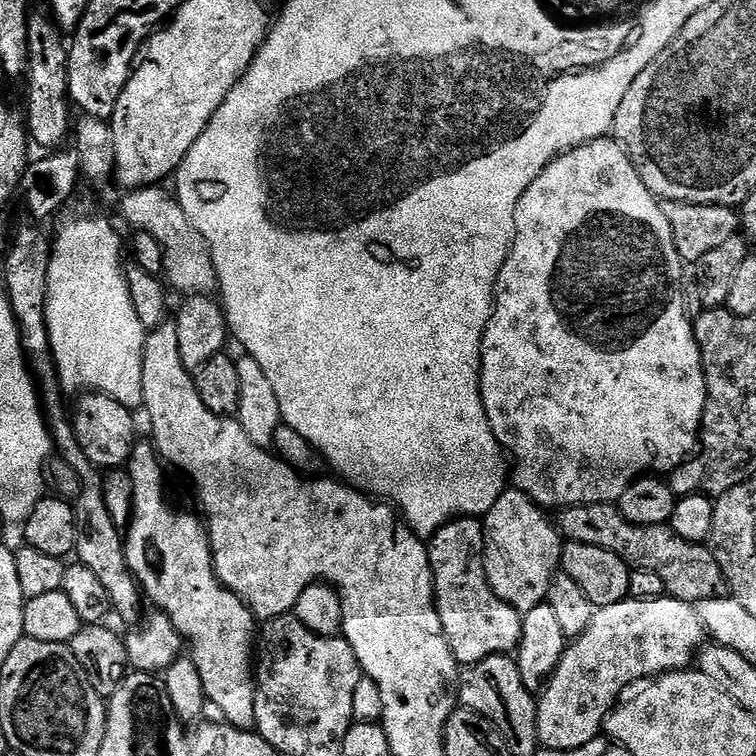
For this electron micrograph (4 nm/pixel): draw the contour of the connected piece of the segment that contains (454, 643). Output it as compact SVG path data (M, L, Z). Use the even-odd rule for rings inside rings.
M457 518L444 524L427 541L428 557L436 587L436 609L442 618L444 636L452 647L457 664L471 666L491 656L506 656L520 647L524 618L494 592L488 581L488 565L484 562L484 525L476 518Z

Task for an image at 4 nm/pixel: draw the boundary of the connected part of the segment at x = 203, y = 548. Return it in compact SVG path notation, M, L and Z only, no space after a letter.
M137 443L132 458L126 465L127 474L133 480L133 508L131 523L126 528L124 553L130 570L140 583L143 595L153 600L155 607L168 615L176 631L185 641L192 643L190 659L202 674L202 686L209 705L221 712L223 719L233 728L252 730L256 727L254 702L256 686L250 671L248 655L254 652L254 637L258 632L258 621L252 609L238 594L234 594L216 577L216 566L212 563L212 543L208 537L205 521L199 515L179 512L168 501L164 493L164 468L161 457L151 443Z

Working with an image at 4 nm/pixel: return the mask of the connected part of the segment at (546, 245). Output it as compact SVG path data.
M615 138L591 140L549 162L530 182L516 207L512 249L496 283L496 302L480 343L480 393L496 441L510 457L510 484L541 506L560 504L616 504L635 480L645 474L668 474L698 448L700 423L708 401L702 358L693 321L684 305L685 261L674 246L674 234L661 201L642 182L628 152Z

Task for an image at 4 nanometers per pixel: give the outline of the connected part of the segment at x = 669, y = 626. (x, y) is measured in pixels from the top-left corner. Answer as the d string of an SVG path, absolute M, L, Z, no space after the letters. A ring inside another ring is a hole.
M667 594L659 596L656 600L629 598L622 602L614 602L614 606L596 608L592 613L590 626L564 649L558 670L554 670L550 682L543 692L539 693L536 709L541 745L552 752L564 754L571 754L575 748L586 747L601 735L600 731L605 731L608 716L613 708L617 707L618 701L625 695L623 692L631 684L639 685L655 677L665 676L668 672L691 669L705 644L704 623L701 622L695 607Z

